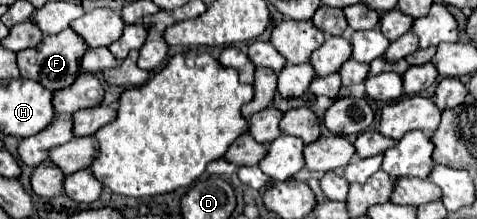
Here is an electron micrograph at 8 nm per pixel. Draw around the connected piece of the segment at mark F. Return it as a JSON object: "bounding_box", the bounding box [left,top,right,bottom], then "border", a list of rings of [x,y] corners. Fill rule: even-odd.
{"bounding_box":[17,28,87,90],"border":[[[65,28],[57,34],[45,36],[37,46],[33,46],[25,52],[19,52],[17,66],[19,66],[19,72],[23,78],[31,78],[31,80],[43,84],[47,90],[59,90],[63,86],[71,86],[73,80],[79,76],[81,54],[85,54],[85,50],[87,50],[85,40],[71,28]]]}

